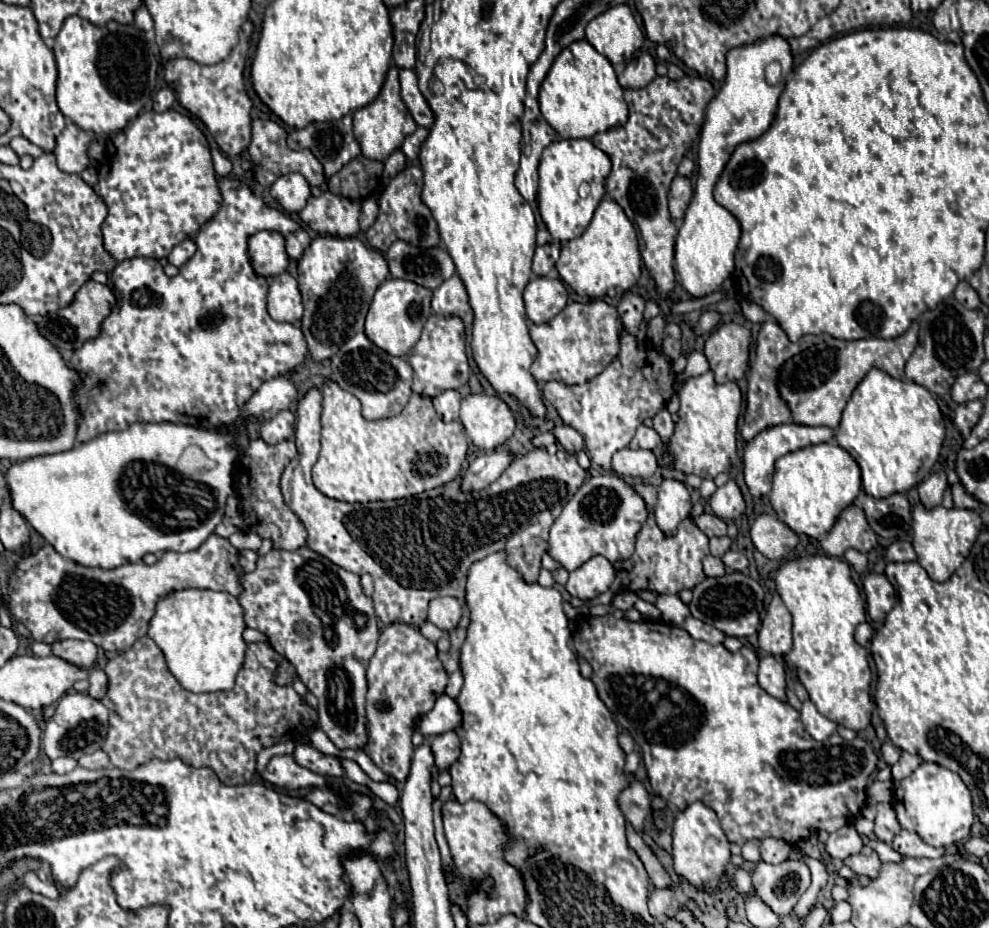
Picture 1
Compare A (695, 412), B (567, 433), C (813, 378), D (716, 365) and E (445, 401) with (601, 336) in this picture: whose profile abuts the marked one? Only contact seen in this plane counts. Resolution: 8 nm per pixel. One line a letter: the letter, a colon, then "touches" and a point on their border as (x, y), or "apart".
A: apart
B: apart
C: apart
D: apart
E: apart

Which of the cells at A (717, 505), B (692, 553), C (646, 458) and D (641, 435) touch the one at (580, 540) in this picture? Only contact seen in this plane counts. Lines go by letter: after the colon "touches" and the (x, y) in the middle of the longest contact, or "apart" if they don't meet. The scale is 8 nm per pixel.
A: apart
B: touches (642, 526)
C: touches (627, 478)
D: apart

